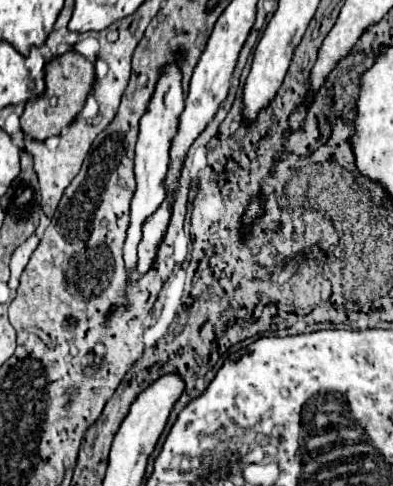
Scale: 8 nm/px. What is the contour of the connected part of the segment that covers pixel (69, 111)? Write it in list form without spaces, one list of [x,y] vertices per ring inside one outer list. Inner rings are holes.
[[[70,49],[64,55],[58,55],[52,61],[48,61],[48,65],[46,65],[46,89],[40,97],[26,103],[24,113],[20,115],[22,131],[28,133],[36,141],[46,141],[52,135],[60,135],[60,131],[66,125],[70,125],[70,121],[84,107],[86,97],[92,91],[92,83],[94,83],[94,63],[90,63],[78,51]],[[52,97],[58,99],[56,105],[48,103]]]

